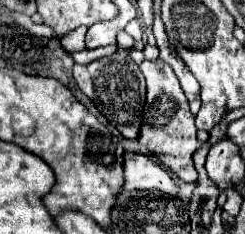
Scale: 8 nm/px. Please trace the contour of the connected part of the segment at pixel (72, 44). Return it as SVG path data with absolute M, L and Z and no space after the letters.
M77 27L73 29L69 35L61 37L61 49L67 53L67 55L73 55L77 51L83 51L85 49L85 35L87 35L87 27Z

